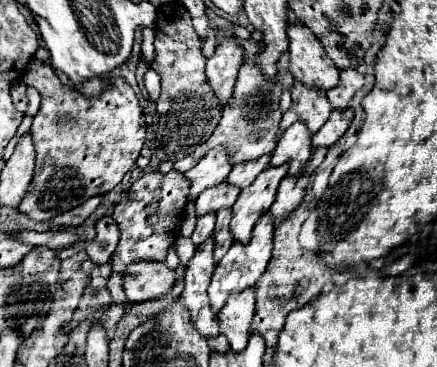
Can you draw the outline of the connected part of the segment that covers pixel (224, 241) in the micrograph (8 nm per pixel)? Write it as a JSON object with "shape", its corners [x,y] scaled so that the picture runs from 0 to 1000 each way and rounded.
{"shape":[[[506,569],[497,580],[497,608],[492,608],[492,635],[487,635],[487,651],[492,651],[487,700],[492,700],[492,711],[501,711],[533,668],[533,646],[524,635],[524,597],[529,597],[529,569]]]}

